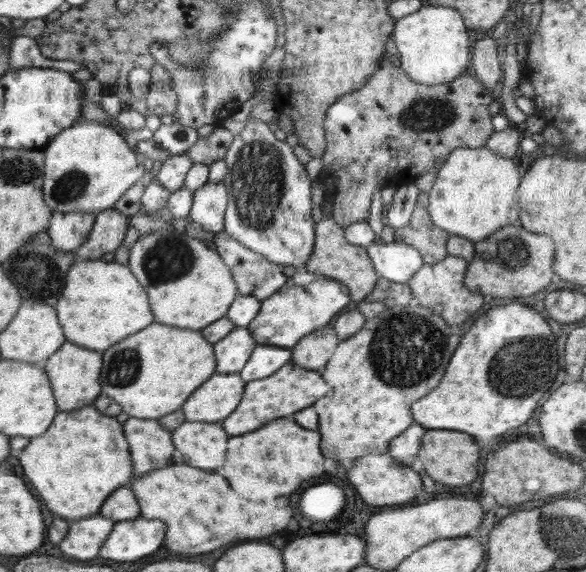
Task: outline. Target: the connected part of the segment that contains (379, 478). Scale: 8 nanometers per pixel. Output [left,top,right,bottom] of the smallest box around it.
[348,454,422,506]

